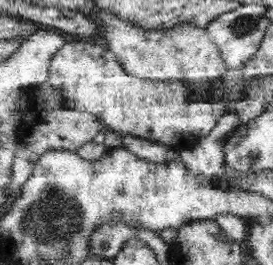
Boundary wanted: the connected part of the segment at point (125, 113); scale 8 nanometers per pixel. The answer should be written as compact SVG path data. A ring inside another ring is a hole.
M90 40L67 41L66 45L62 46L51 59L48 81L53 87L61 91L65 107L97 116L105 130L121 135L133 134L137 137L175 147L188 148L198 139L207 137L209 132L215 128L220 117L226 114L223 112L225 105L222 103L221 79L215 82L216 87L212 88L212 96L209 101L197 101L195 97L188 95L187 88L179 81L145 80L128 75L111 50L103 49L103 47L93 44Z

